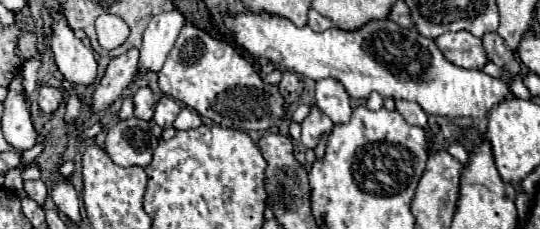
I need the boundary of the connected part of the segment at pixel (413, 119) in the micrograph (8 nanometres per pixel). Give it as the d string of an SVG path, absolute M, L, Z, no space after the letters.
M395 101L395 107L397 107L397 111L403 115L403 119L409 125L417 125L417 127L427 129L427 113L417 103L411 103L411 101Z

